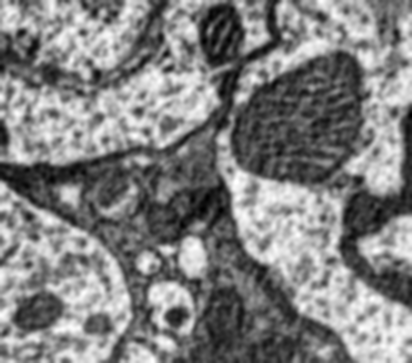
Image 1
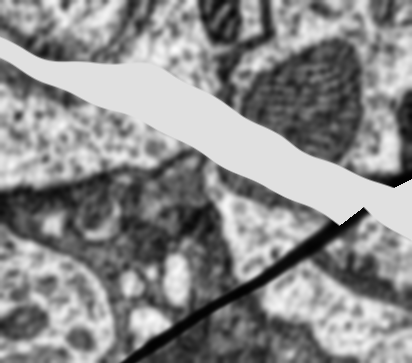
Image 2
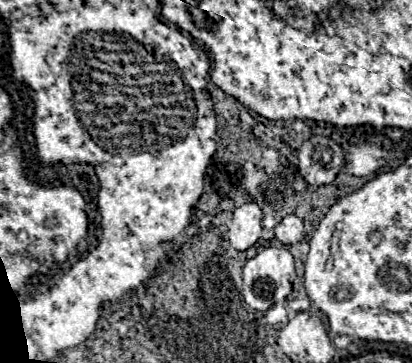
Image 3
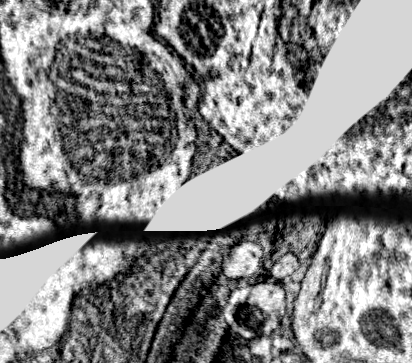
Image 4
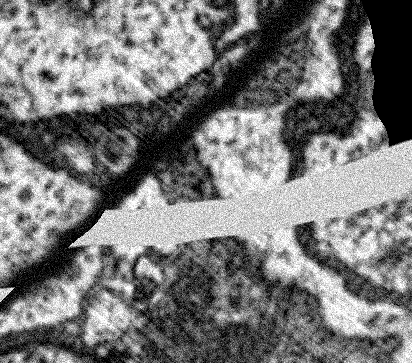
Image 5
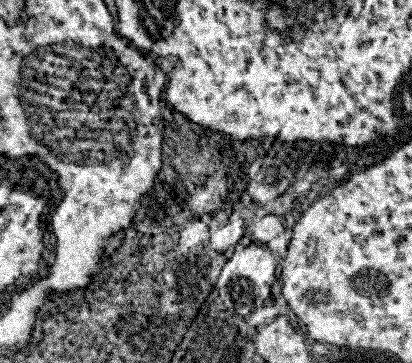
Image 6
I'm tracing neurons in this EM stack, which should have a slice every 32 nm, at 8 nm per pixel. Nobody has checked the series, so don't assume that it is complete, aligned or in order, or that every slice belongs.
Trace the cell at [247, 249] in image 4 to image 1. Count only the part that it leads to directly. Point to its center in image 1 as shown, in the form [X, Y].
[191, 259]

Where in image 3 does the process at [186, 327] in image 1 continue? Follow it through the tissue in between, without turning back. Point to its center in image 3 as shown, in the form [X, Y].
[269, 278]

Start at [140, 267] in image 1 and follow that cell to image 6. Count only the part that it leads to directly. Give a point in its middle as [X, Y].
[266, 230]

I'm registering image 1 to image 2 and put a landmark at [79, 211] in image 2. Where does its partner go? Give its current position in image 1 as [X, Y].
[96, 184]

